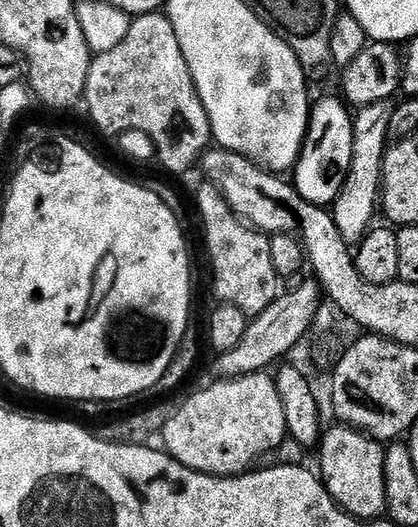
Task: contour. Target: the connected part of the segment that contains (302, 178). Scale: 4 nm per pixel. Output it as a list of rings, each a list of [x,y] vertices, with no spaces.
[[[339,97],[337,98],[324,98],[317,106],[315,103],[311,107],[308,136],[304,139],[300,160],[294,167],[296,191],[306,201],[325,208],[331,207],[342,192],[354,160],[354,132],[352,131],[354,118],[349,107]]]

